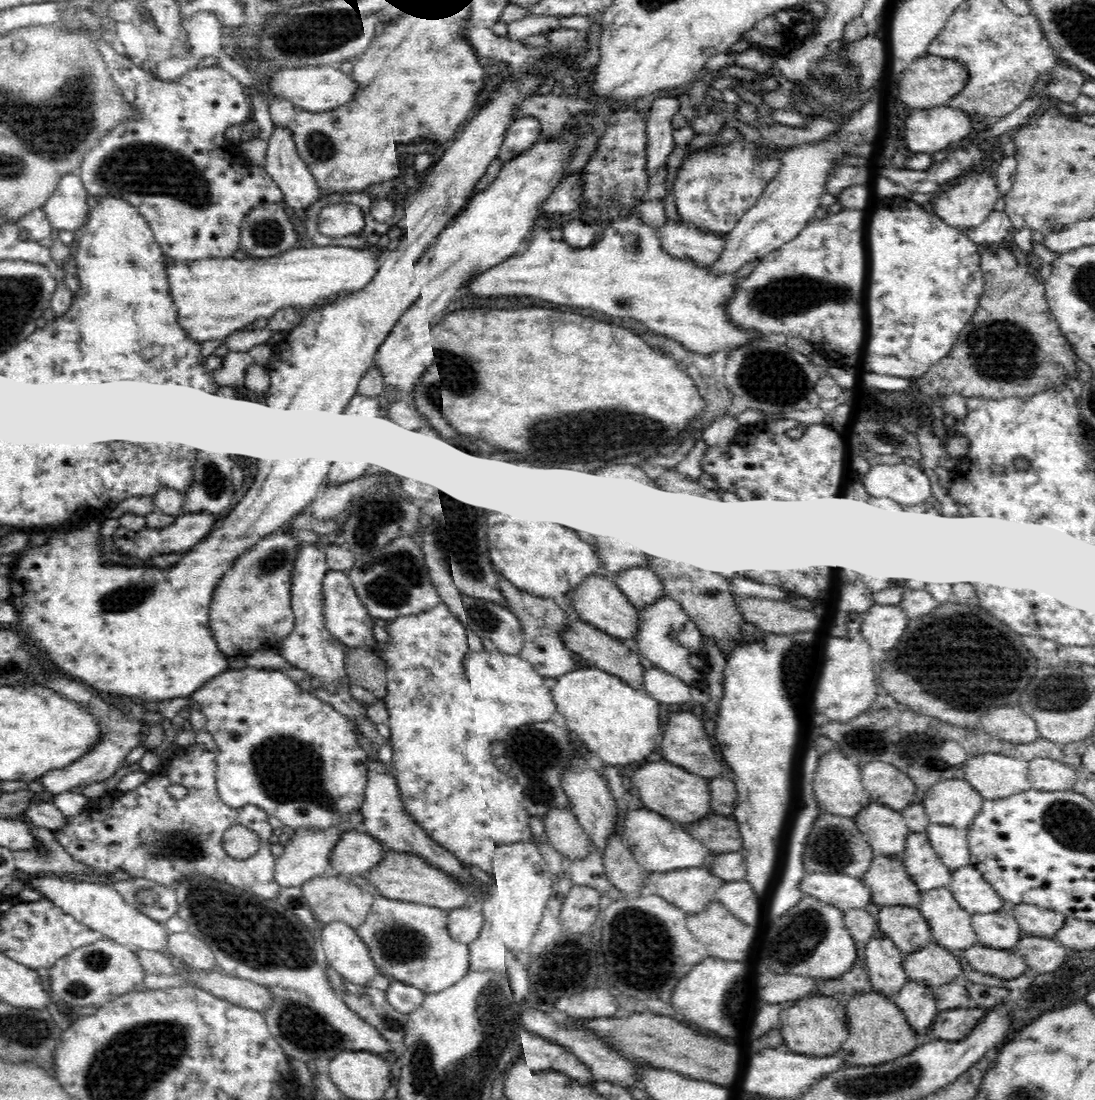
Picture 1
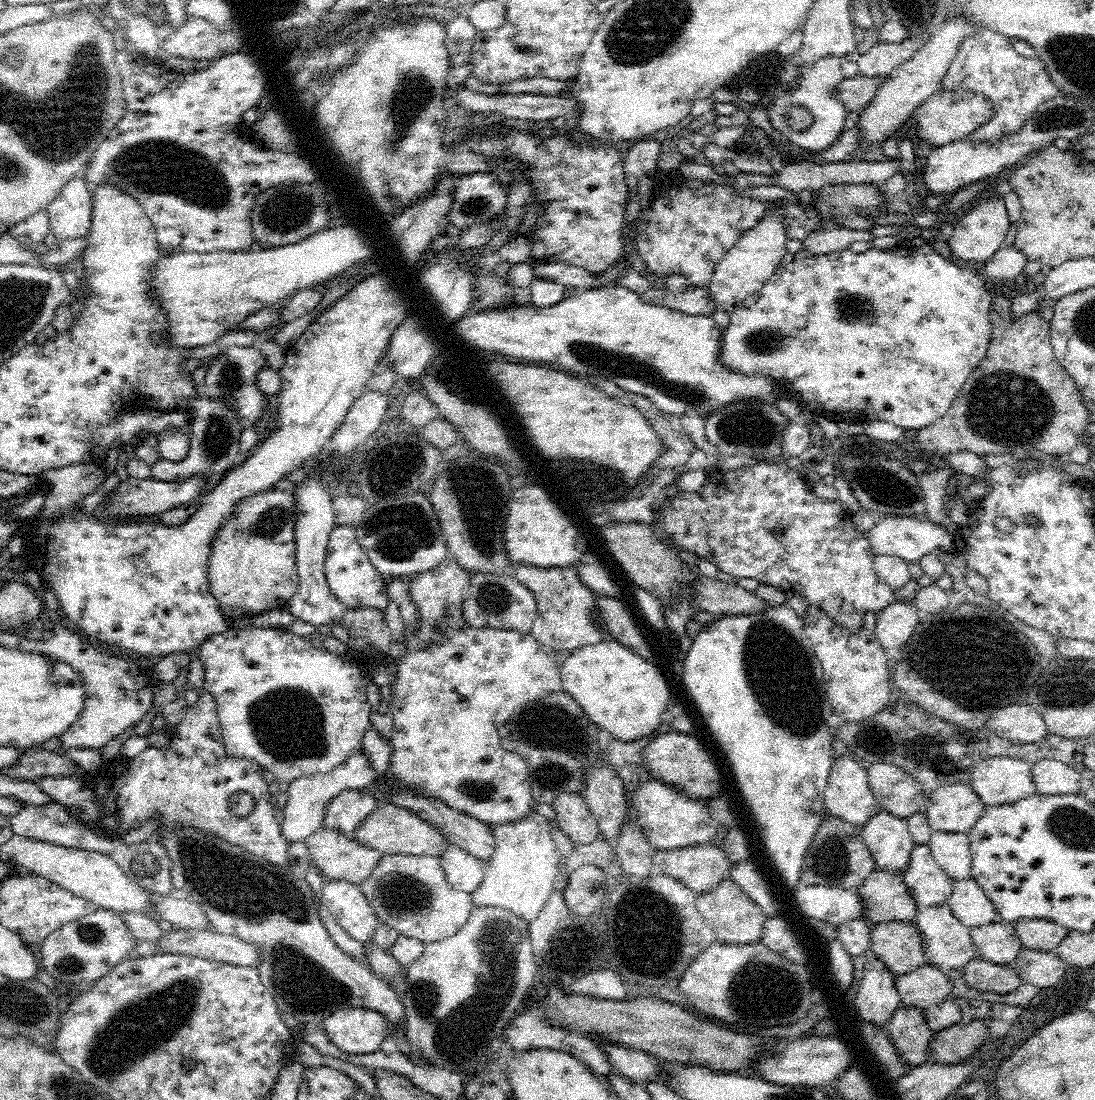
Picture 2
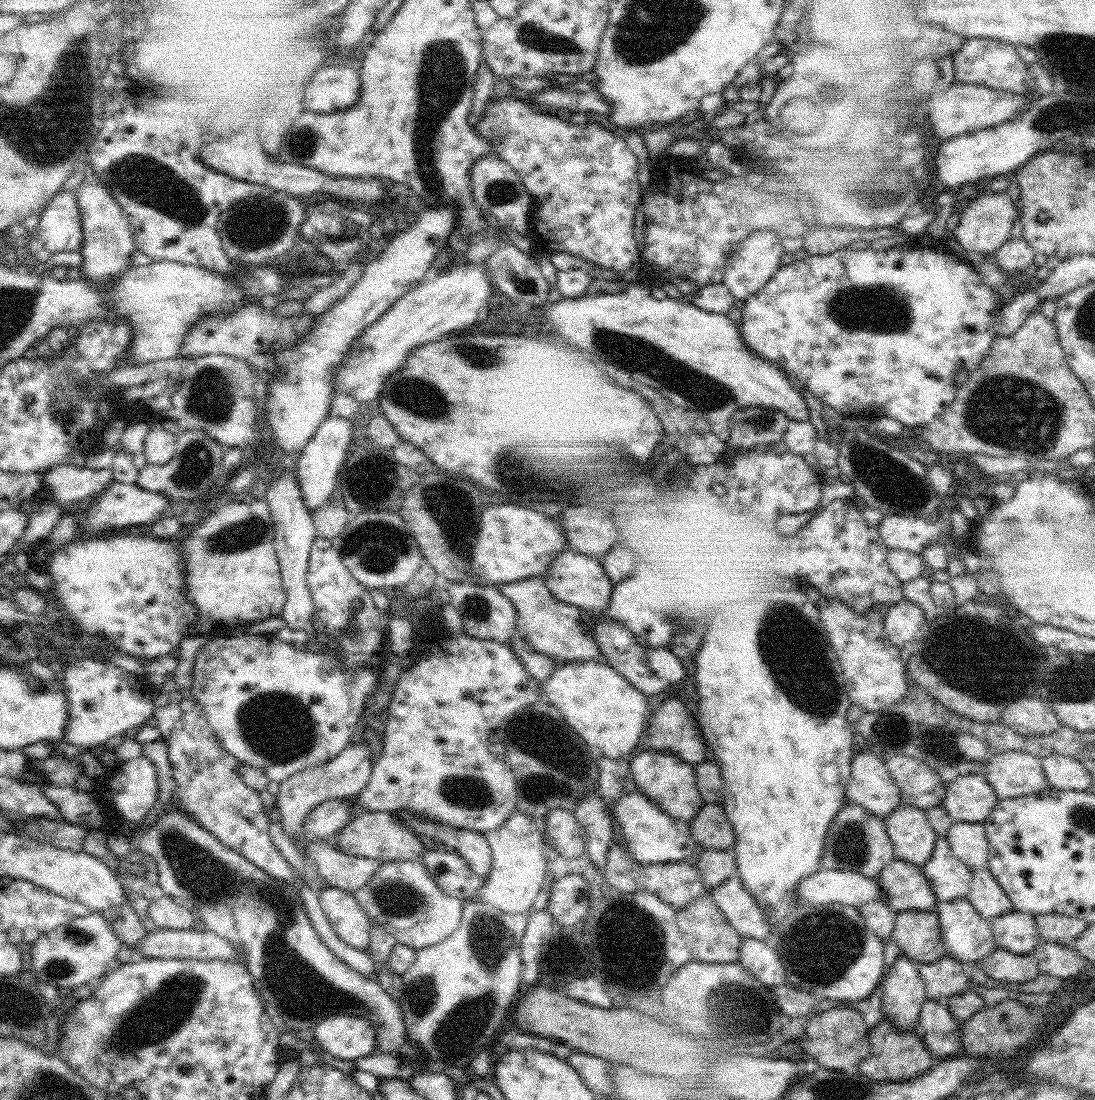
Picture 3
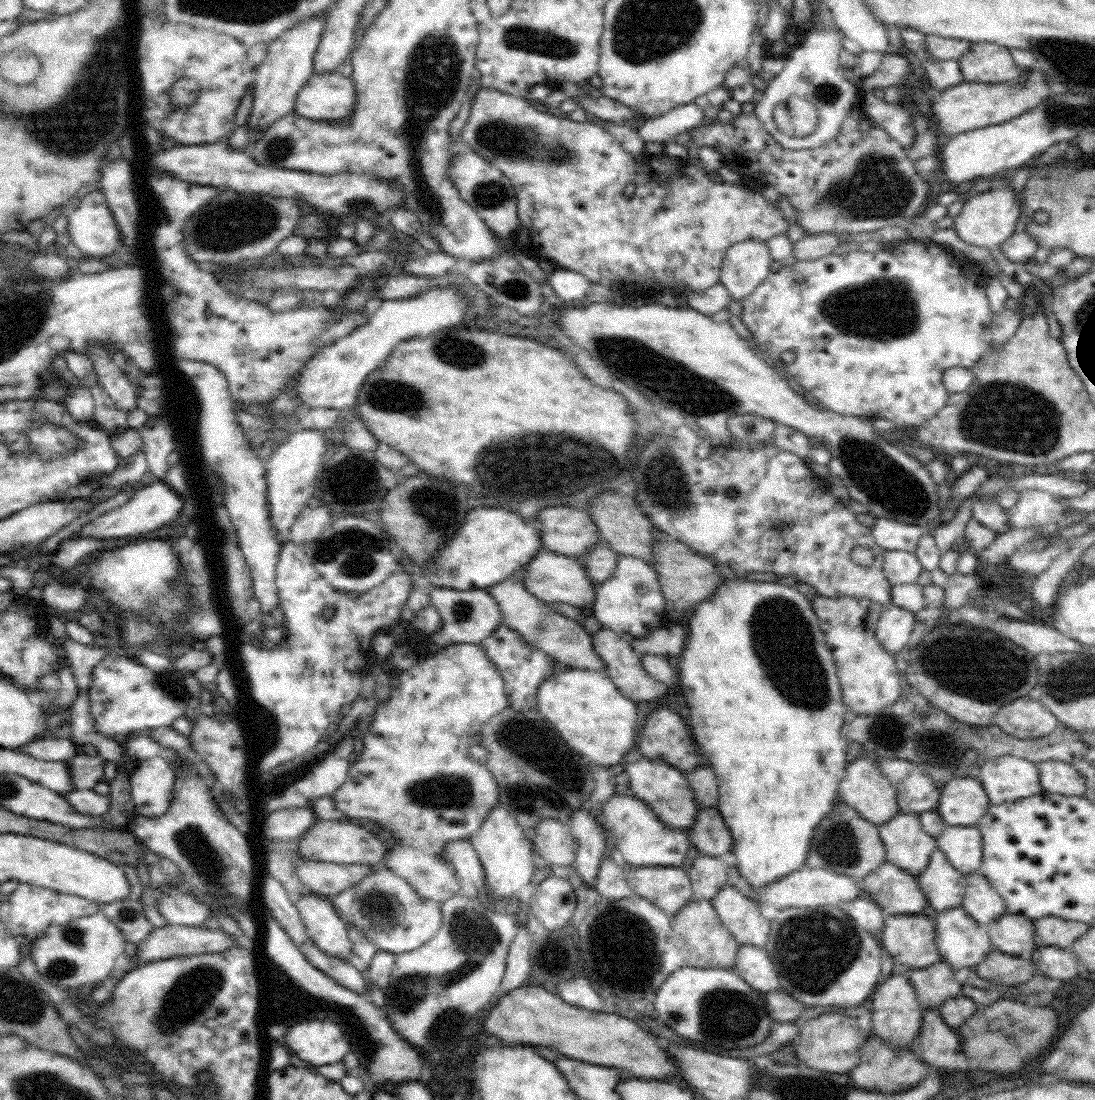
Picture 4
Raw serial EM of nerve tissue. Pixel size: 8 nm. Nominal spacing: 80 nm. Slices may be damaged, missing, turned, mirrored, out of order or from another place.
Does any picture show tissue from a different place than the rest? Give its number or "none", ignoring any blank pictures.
none

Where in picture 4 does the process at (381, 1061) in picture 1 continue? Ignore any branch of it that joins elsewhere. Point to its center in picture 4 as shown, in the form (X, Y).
(319, 1043)

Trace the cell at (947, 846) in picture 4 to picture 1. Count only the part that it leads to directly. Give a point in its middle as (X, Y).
(950, 842)

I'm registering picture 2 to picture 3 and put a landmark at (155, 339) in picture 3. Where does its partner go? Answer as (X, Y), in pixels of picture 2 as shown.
(168, 331)

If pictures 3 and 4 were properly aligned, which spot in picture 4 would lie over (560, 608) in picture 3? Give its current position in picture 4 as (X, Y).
(549, 609)

